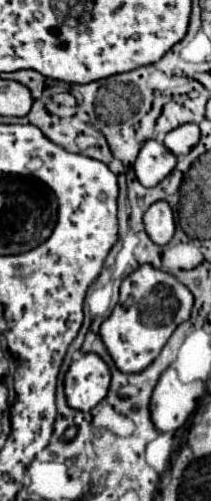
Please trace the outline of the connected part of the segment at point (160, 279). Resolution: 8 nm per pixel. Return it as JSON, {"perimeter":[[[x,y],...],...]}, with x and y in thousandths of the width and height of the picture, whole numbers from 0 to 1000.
{"perimeter":[[[701,527],[588,555],[569,571],[569,599],[474,651],[483,683],[550,735],[597,747],[654,747],[701,735],[749,715],[844,647],[900,635],[910,607],[919,595],[863,563],[844,563],[815,547],[739,539]]]}

